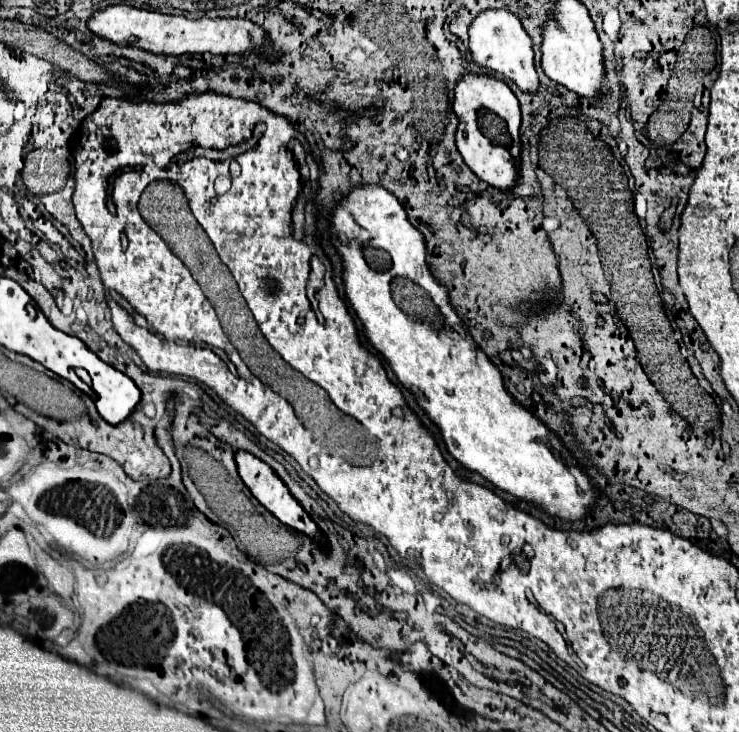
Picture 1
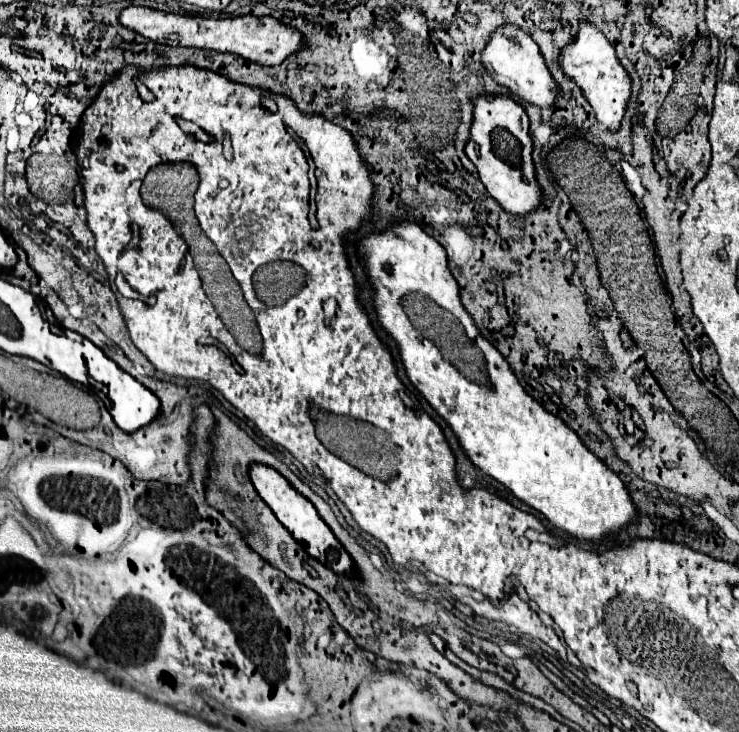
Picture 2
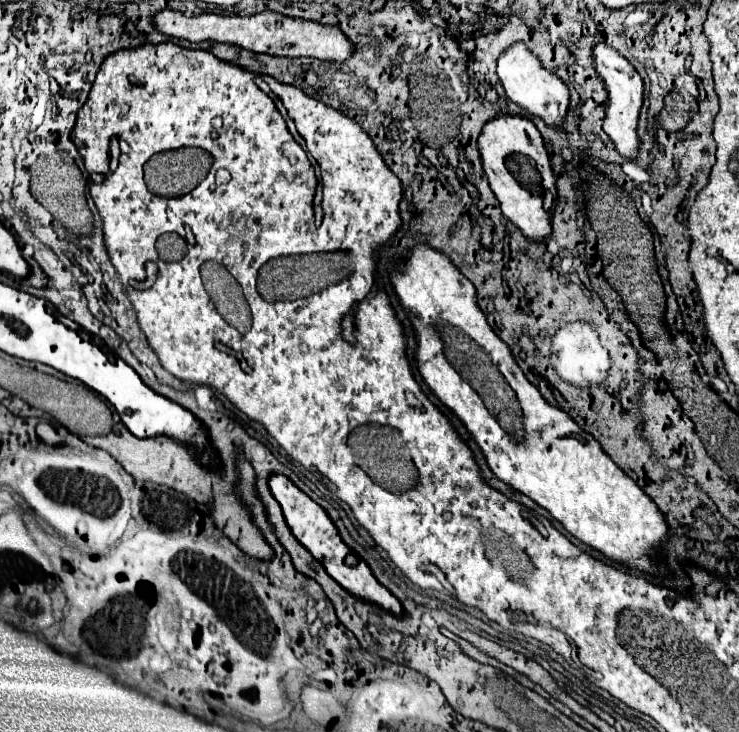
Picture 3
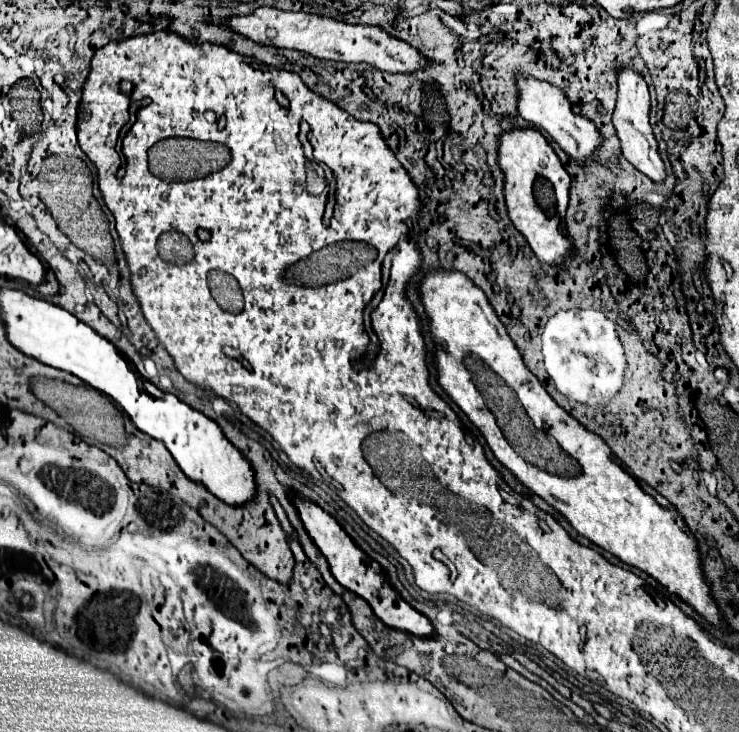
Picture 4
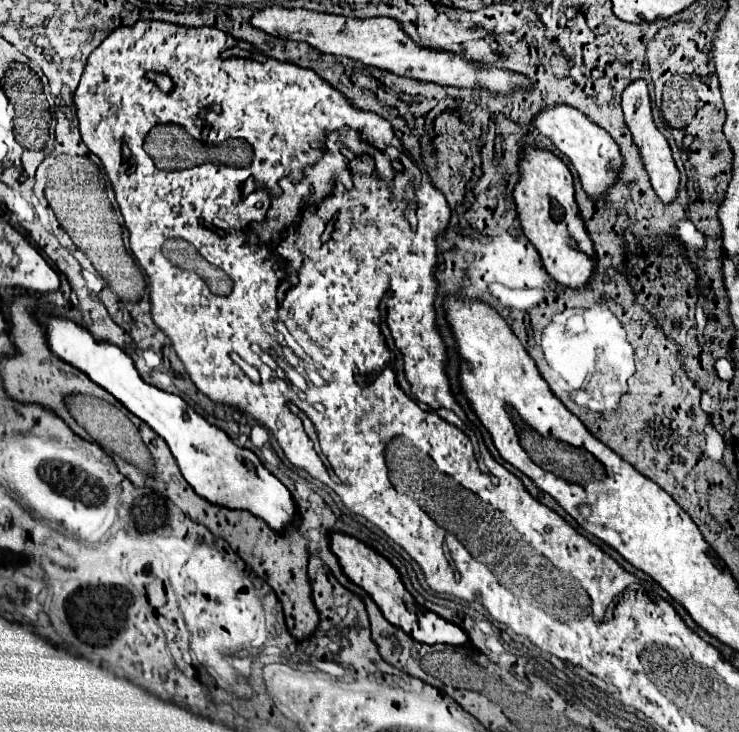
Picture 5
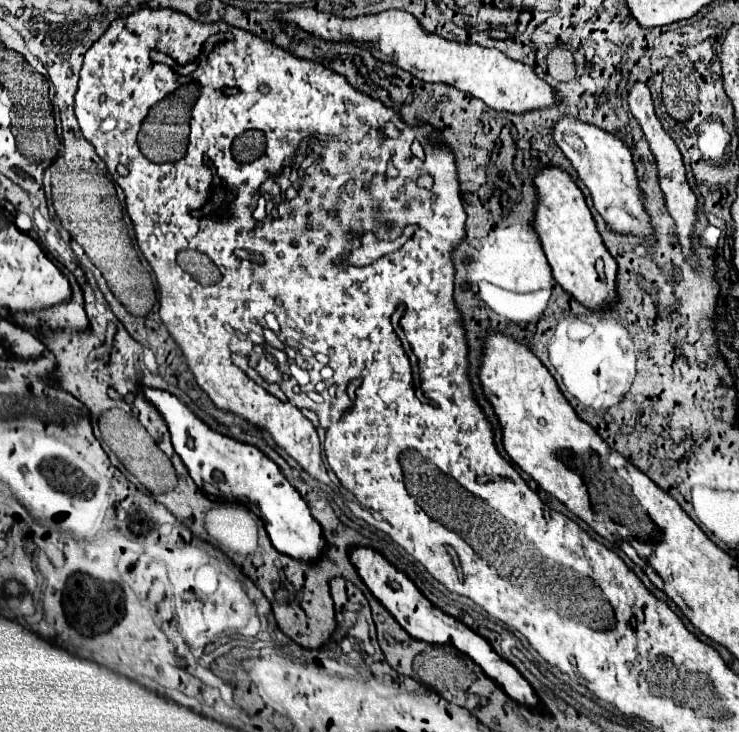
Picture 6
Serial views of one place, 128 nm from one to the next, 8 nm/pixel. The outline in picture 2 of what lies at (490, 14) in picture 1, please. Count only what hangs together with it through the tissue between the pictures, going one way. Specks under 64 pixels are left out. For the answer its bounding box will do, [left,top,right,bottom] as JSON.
[482,24,558,108]

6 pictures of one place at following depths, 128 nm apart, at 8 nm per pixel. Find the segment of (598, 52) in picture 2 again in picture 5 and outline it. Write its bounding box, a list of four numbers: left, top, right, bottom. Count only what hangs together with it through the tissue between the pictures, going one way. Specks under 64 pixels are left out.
[622,80,680,204]

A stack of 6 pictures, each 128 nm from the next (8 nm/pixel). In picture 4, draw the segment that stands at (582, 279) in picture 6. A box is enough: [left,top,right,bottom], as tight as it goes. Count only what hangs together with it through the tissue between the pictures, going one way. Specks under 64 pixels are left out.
[498,128,572,264]

